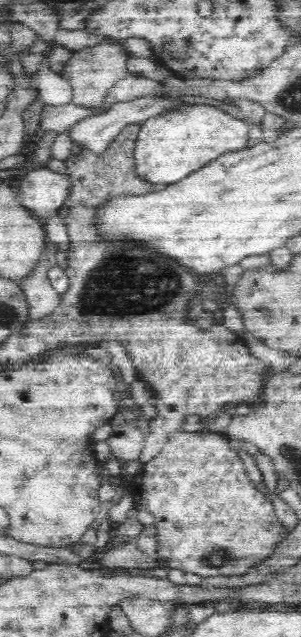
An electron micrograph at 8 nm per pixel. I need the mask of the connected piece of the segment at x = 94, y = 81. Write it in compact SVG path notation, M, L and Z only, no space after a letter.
M104 39L102 42L94 44L94 46L84 47L76 51L61 73L72 87L74 93L72 103L100 105L107 88L110 88L115 82L126 78L131 73L126 69L129 56L130 54L122 45L110 42L109 39Z

